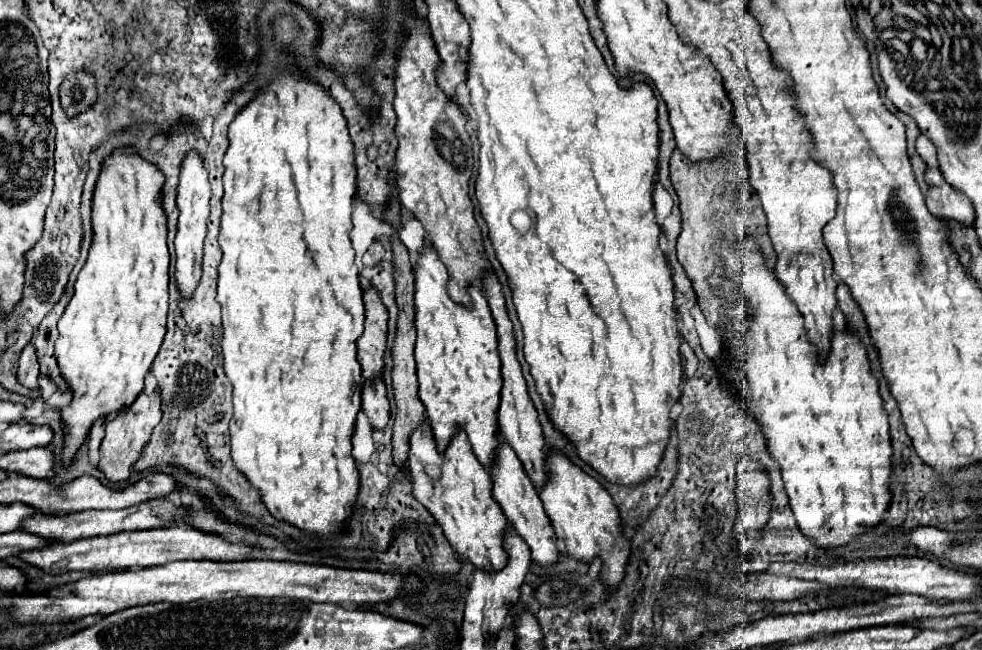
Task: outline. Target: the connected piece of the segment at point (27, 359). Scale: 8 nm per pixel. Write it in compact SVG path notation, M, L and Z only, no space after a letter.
M29 342L23 352L21 352L21 360L19 360L19 382L27 388L37 388L37 378L39 378L39 360L37 360L37 348Z

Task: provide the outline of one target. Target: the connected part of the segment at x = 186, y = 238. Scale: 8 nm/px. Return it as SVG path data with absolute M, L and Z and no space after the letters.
M189 150L181 164L181 176L177 186L179 224L177 224L177 236L175 236L175 252L177 252L175 278L185 298L193 294L193 288L197 286L197 280L201 278L201 258L203 258L203 238L207 234L209 198L211 198L211 186L209 186L209 172L203 164L203 156L197 150Z

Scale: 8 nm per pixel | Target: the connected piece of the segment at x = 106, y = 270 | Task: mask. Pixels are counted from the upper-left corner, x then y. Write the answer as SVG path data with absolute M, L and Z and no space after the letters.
M135 146L113 150L113 154L109 154L101 164L91 206L93 240L89 256L77 276L75 294L59 320L59 338L55 342L57 364L73 390L71 406L63 408L61 412L69 434L63 450L65 464L71 464L73 454L83 444L89 428L99 416L117 412L137 398L137 394L143 390L143 378L149 372L151 362L163 342L171 260L167 248L167 214L163 204L159 202L163 194L163 184L165 174L155 164L141 158Z

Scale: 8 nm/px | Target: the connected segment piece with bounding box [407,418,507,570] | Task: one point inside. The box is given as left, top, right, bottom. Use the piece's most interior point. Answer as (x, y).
(452, 485)

